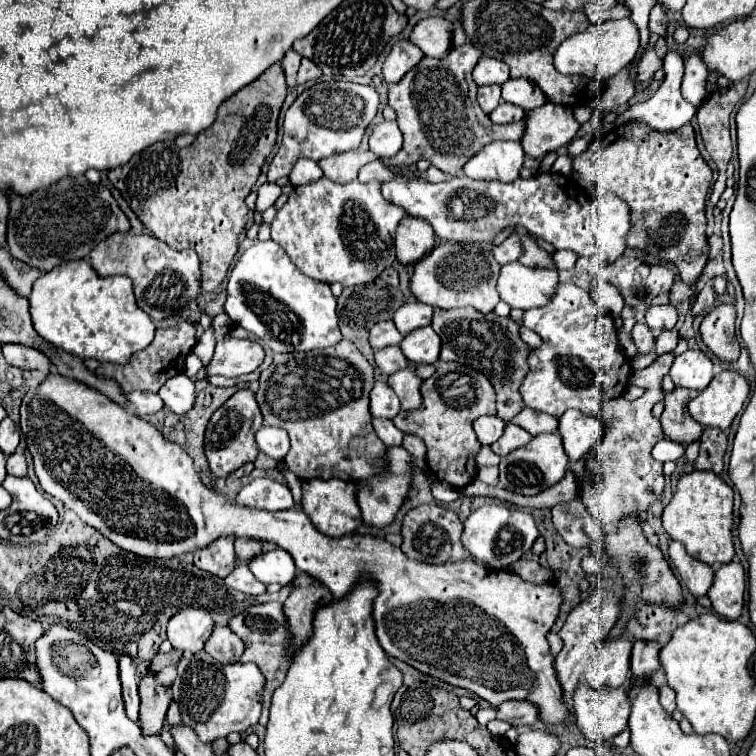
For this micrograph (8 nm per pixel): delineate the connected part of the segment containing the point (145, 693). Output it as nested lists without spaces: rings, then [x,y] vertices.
[[[152,674],[144,676],[140,680],[140,716],[138,716],[138,724],[142,728],[142,732],[146,736],[150,734],[160,734],[164,720],[166,720],[166,710],[172,702],[170,694],[166,692],[166,688],[162,684],[158,684],[154,680]]]

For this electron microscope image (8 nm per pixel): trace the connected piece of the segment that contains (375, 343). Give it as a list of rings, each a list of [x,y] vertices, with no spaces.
[[[392,320],[376,322],[370,328],[370,344],[374,350],[380,350],[384,346],[392,346],[392,344],[400,344],[402,340],[404,340],[404,336],[398,332],[398,328],[394,326]]]

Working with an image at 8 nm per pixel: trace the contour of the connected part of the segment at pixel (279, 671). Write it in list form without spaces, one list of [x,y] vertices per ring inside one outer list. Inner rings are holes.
[[[268,602],[268,604],[252,606],[252,608],[244,610],[242,614],[234,616],[228,626],[246,644],[246,650],[244,650],[240,662],[254,662],[260,668],[262,676],[266,678],[264,692],[262,692],[262,716],[260,716],[260,724],[266,726],[270,698],[272,698],[274,690],[284,682],[286,670],[290,666],[290,660],[284,658],[284,644],[288,644],[288,624],[286,624],[286,618],[282,614],[282,604],[280,602]]]

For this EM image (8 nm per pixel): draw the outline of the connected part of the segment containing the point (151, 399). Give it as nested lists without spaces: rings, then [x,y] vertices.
[[[136,390],[136,392],[126,394],[126,398],[128,398],[130,406],[132,406],[140,416],[154,414],[154,412],[158,412],[158,410],[164,408],[164,402],[160,400],[158,394],[150,394],[150,392],[140,392],[140,390]]]

